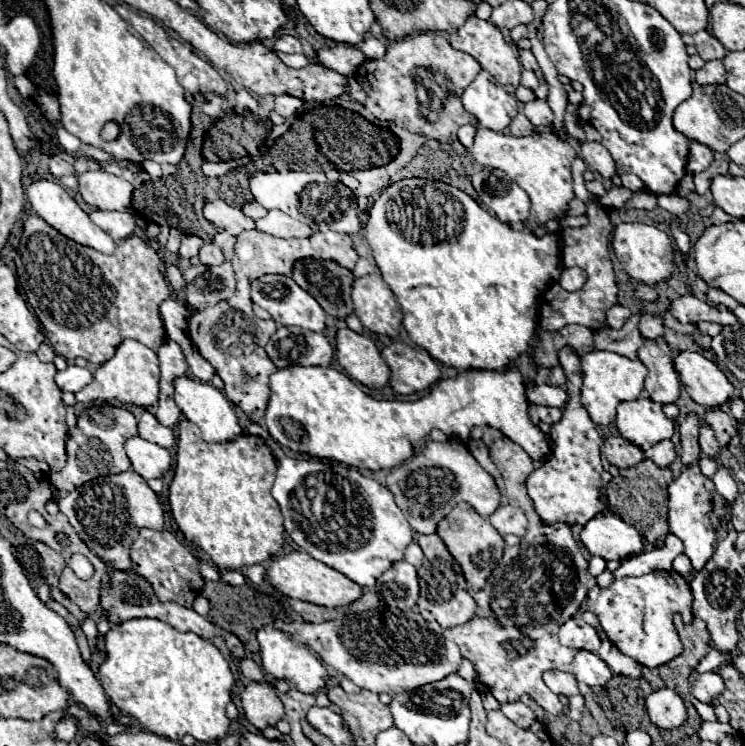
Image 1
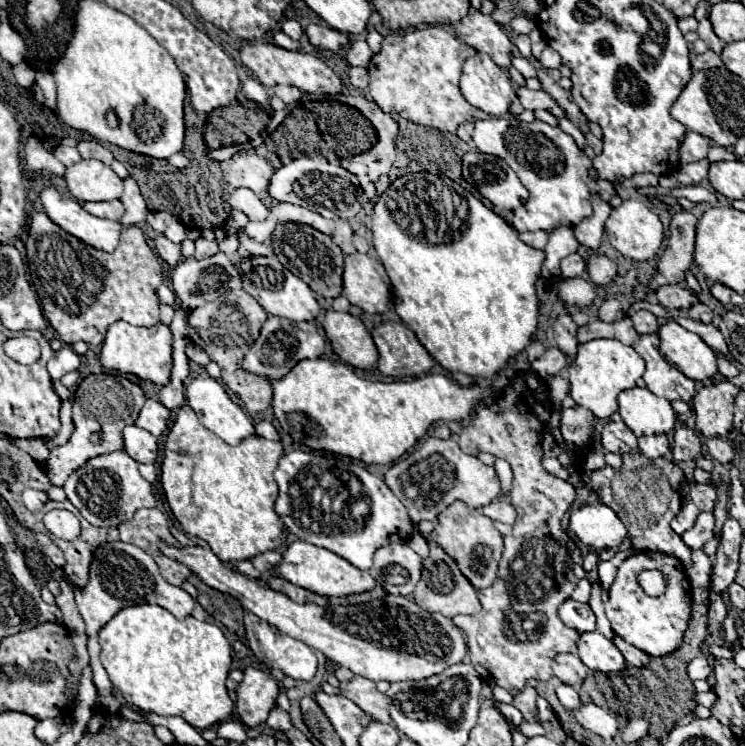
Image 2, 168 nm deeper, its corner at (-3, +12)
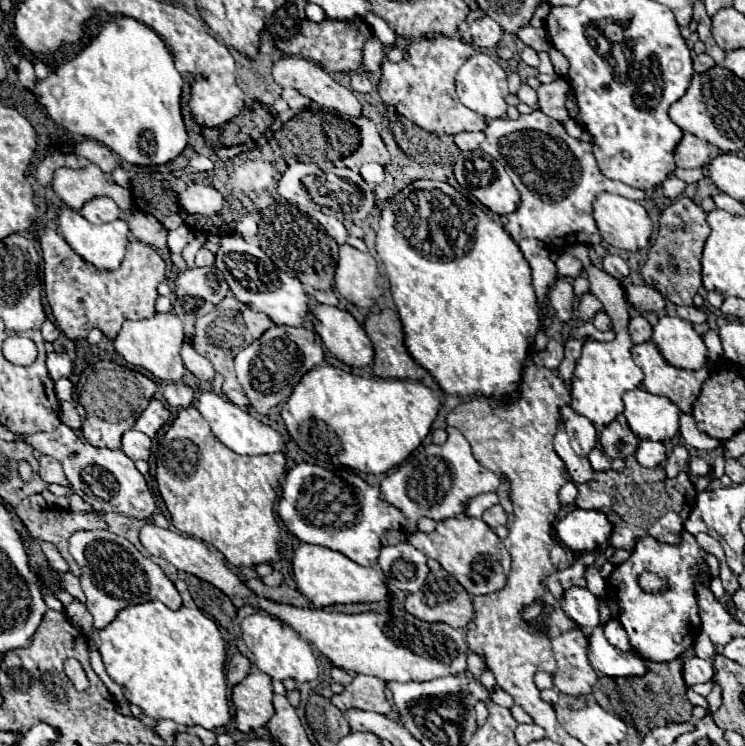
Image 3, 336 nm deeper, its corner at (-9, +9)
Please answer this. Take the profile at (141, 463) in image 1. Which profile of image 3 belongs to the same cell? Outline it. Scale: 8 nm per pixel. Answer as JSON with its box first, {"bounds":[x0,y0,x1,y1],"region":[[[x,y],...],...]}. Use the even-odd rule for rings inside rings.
{"bounds":[121,429,151,461],"region":[[[129,429],[121,437],[121,451],[133,461],[137,461],[137,459],[147,461],[151,455],[151,439],[141,431]]]}

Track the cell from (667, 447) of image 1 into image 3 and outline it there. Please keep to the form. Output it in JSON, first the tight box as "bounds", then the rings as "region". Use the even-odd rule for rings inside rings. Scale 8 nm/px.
{"bounds":[635,441,665,467],"region":[[[641,441],[635,453],[635,459],[641,467],[657,467],[665,463],[665,445],[657,441]]]}

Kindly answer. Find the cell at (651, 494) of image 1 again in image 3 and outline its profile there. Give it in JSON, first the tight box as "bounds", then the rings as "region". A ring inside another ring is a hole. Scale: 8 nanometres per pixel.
{"bounds":[575,457,695,551],"region":[[[635,457],[625,459],[623,471],[599,471],[591,481],[581,483],[577,489],[575,505],[583,509],[595,509],[607,515],[613,529],[609,535],[609,545],[631,551],[633,543],[641,535],[653,535],[661,543],[679,543],[679,535],[683,531],[683,523],[691,513],[691,503],[695,497],[693,483],[687,473],[677,475],[675,479],[667,479],[661,467],[645,469],[637,463]]]}

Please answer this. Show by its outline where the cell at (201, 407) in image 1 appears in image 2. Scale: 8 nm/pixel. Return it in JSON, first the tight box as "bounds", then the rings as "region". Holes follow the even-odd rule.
{"bounds":[187,376,255,444],"region":[[[209,376],[207,378],[195,378],[187,386],[187,404],[195,410],[199,422],[207,430],[211,430],[213,434],[217,434],[219,438],[223,438],[229,444],[239,444],[239,440],[255,434],[255,426],[249,420],[249,416],[245,414],[245,410],[229,398],[225,386],[219,384],[215,378],[209,378]]]}

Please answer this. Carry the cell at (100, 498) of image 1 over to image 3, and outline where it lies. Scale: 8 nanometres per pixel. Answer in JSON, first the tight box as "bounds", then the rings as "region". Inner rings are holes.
{"bounds":[17,423,155,519],"region":[[[63,423],[57,425],[55,431],[51,433],[33,433],[33,435],[17,433],[17,441],[27,441],[41,455],[55,457],[63,465],[65,475],[73,485],[73,489],[77,491],[77,495],[81,495],[95,509],[113,511],[135,519],[147,519],[149,515],[153,515],[155,499],[147,487],[147,481],[123,451],[93,447],[77,431],[69,429]]]}

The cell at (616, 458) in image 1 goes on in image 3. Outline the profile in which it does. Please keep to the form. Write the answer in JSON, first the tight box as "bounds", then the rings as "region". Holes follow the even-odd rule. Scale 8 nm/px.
{"bounds":[599,415,639,459],"region":[[[619,415],[615,421],[605,425],[605,429],[599,435],[599,443],[607,457],[611,459],[625,459],[637,451],[639,439],[629,431],[629,425],[623,415]]]}

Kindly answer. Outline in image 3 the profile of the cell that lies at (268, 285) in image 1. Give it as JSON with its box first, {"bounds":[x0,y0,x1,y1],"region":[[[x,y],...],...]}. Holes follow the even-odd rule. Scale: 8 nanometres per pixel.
{"bounds":[201,233,309,327],"region":[[[201,233],[201,235],[205,235],[207,241],[219,243],[219,251],[215,253],[215,267],[223,273],[225,281],[229,283],[231,295],[239,303],[243,303],[245,307],[257,313],[265,313],[275,325],[299,327],[303,323],[305,315],[309,313],[309,305],[299,279],[279,271],[273,265],[273,261],[255,243],[243,241],[237,235],[225,235],[225,237],[209,235],[209,233]]]}

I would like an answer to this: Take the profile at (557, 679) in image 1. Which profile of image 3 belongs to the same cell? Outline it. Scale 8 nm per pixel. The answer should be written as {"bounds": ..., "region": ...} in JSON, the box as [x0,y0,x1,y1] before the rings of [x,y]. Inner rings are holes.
{"bounds":[551,627,597,697],"region":[[[579,627],[569,629],[559,637],[553,637],[551,645],[557,661],[557,669],[553,673],[555,689],[573,697],[591,693],[597,683],[597,673],[587,659],[589,641],[585,633]]]}

